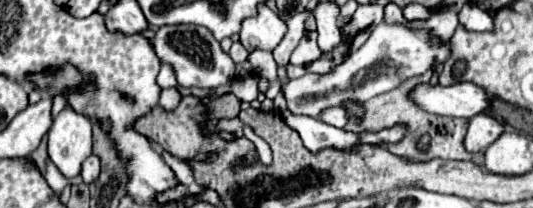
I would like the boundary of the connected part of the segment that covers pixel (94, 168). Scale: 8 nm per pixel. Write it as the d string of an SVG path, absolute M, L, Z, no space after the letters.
M92 154L90 158L86 158L84 166L82 166L82 178L86 184L92 184L100 174L100 160Z

